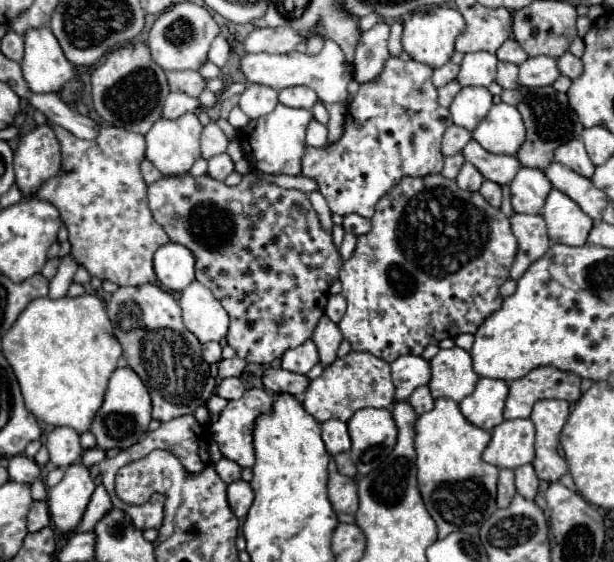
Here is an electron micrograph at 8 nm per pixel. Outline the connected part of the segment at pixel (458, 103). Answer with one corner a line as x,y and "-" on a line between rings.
463,87
455,95
449,111
455,125
473,131
477,123
481,123
481,119
489,113
491,105
493,95
485,87

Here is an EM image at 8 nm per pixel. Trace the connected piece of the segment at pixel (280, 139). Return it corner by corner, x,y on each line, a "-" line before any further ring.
277,105
269,115
263,115
261,119
249,121
247,127
237,131
237,139
243,147
243,153
247,161
251,163
253,171
257,173
269,173
269,175
301,175
301,159
305,155
305,131
311,123
313,113
309,109
291,109
285,105

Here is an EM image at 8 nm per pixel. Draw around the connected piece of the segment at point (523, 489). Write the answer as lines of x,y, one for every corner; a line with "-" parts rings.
523,465
515,469
515,487
519,495
533,501
533,497
537,495
537,485
539,485
539,479
535,475
533,465

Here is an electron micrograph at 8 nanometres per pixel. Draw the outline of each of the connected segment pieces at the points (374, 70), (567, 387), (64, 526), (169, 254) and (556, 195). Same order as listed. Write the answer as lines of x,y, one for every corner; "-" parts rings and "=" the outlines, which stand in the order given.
379,23
365,31
357,43
353,59
353,79
357,83
371,83
383,73
383,65
389,59
387,51
389,25
=
545,365
529,371
525,377
519,377
509,383
509,395
505,401
505,419
519,419
529,417
531,407
539,399
563,399
567,403
577,403
581,397
581,377
571,371
561,371
557,367
=
83,463
69,465
63,479
49,489
49,513
63,535
71,533
79,525
93,491
95,483
91,471
=
167,243
159,247
153,257
157,279
167,291
183,291
195,279
193,265
193,253
179,243
=
551,189
541,215
547,223
549,239
553,243
579,247
587,241
587,235
593,227
591,217
583,213
581,207
573,203
573,199
569,199
565,193
557,189

